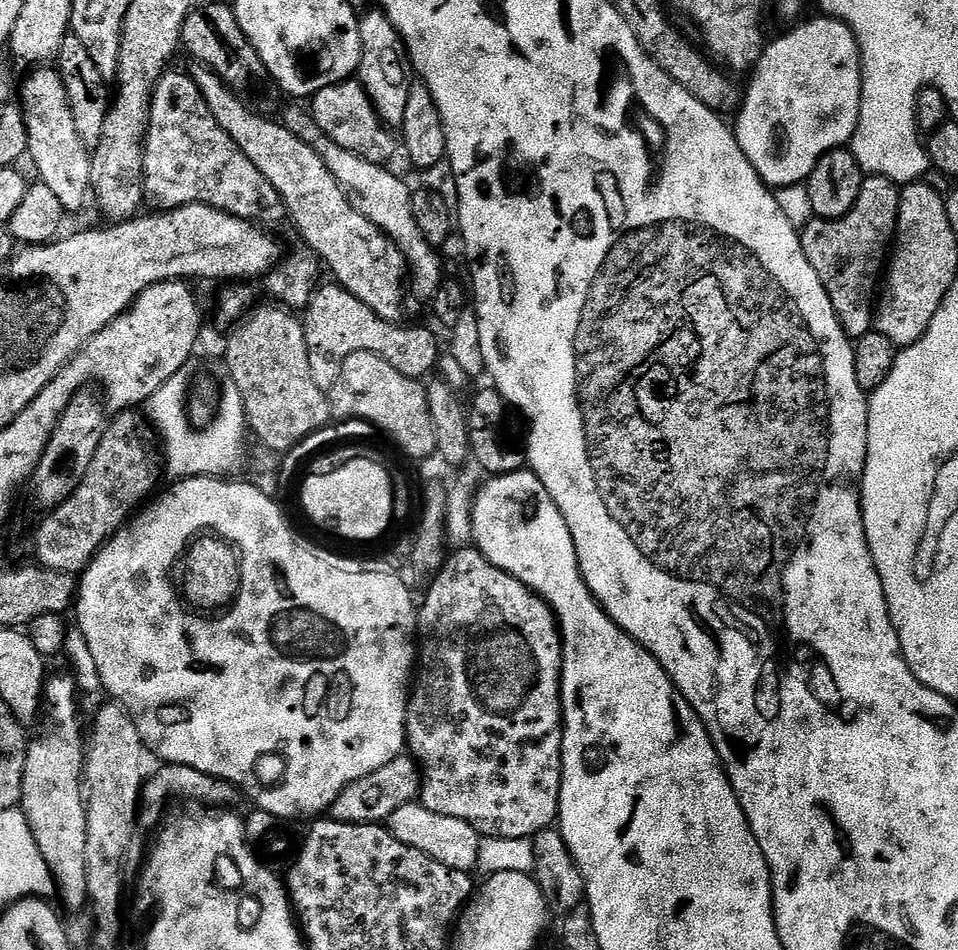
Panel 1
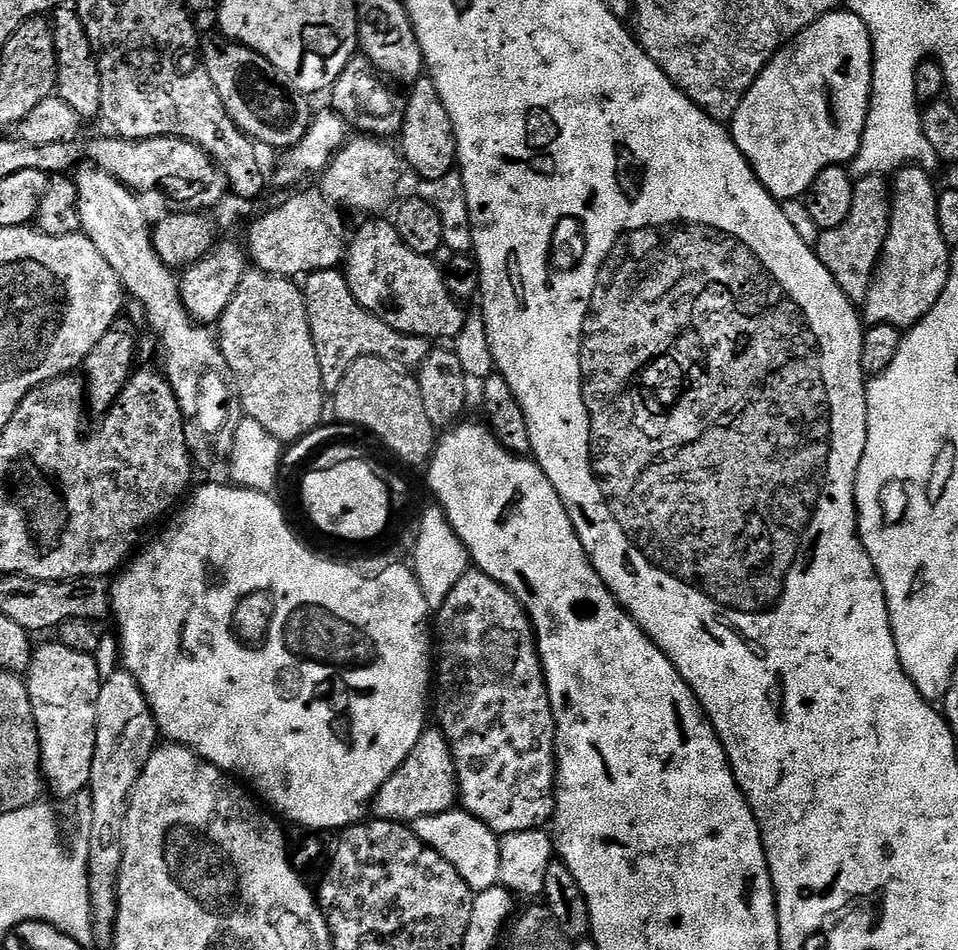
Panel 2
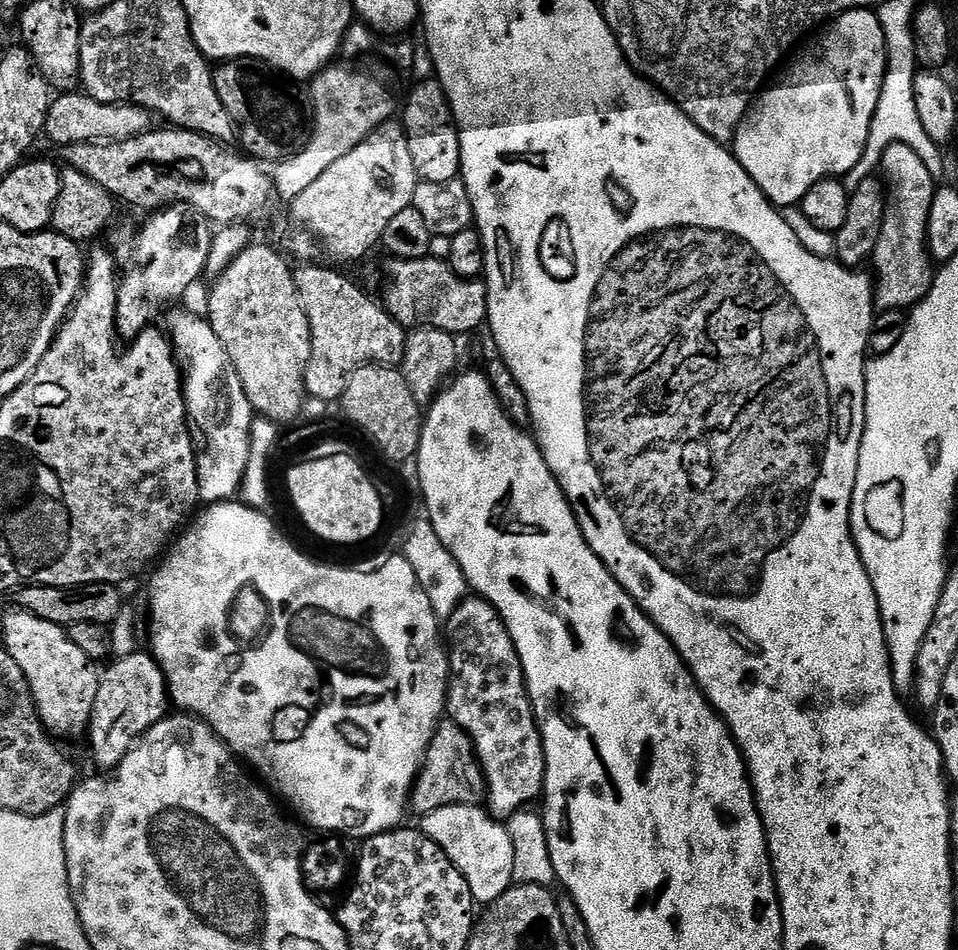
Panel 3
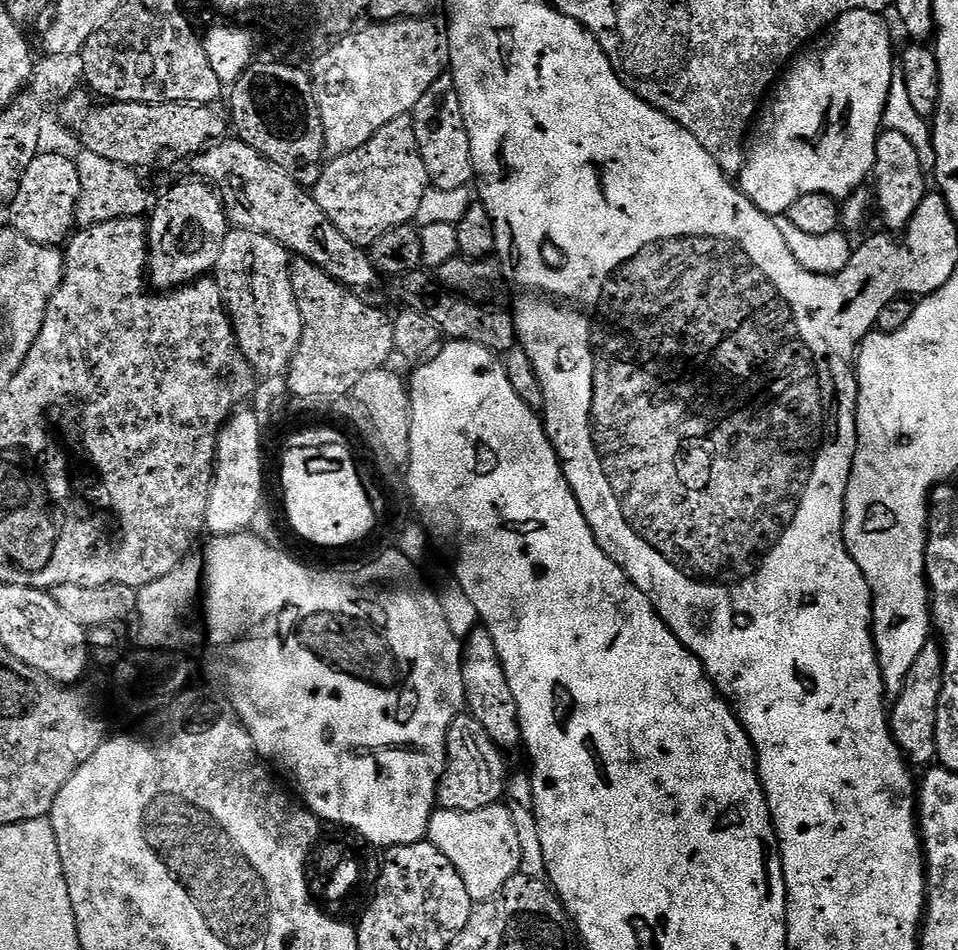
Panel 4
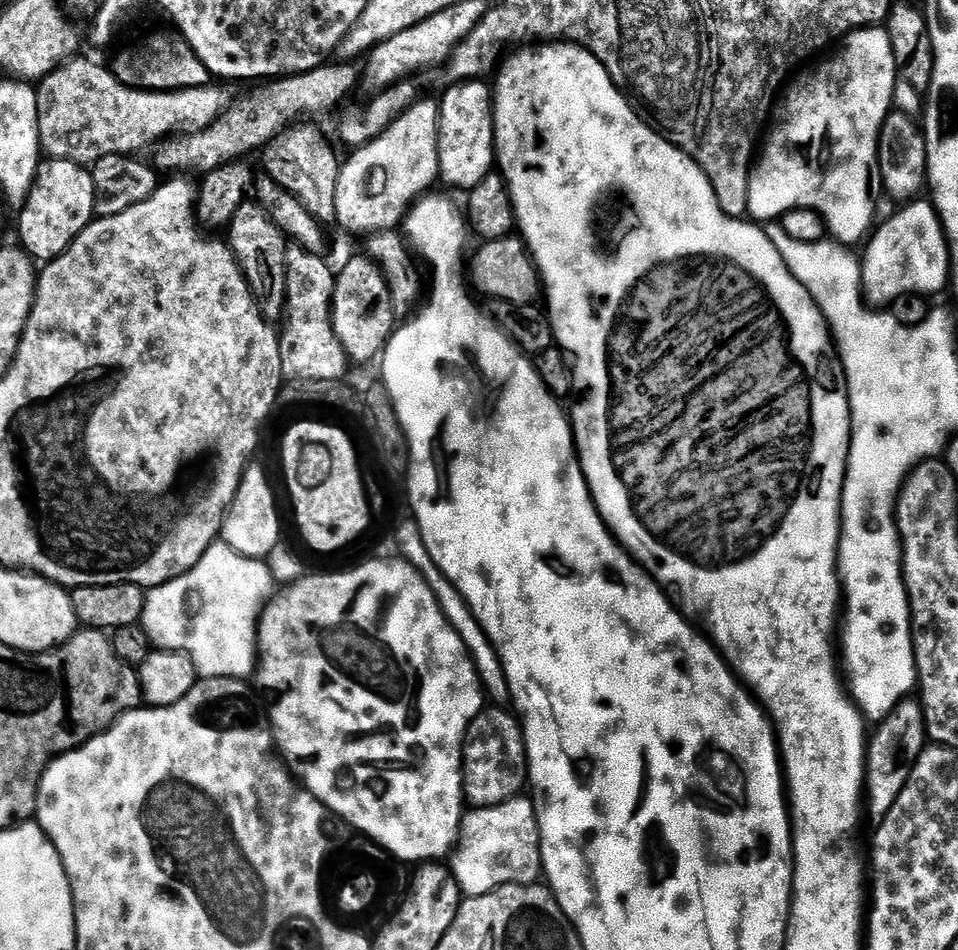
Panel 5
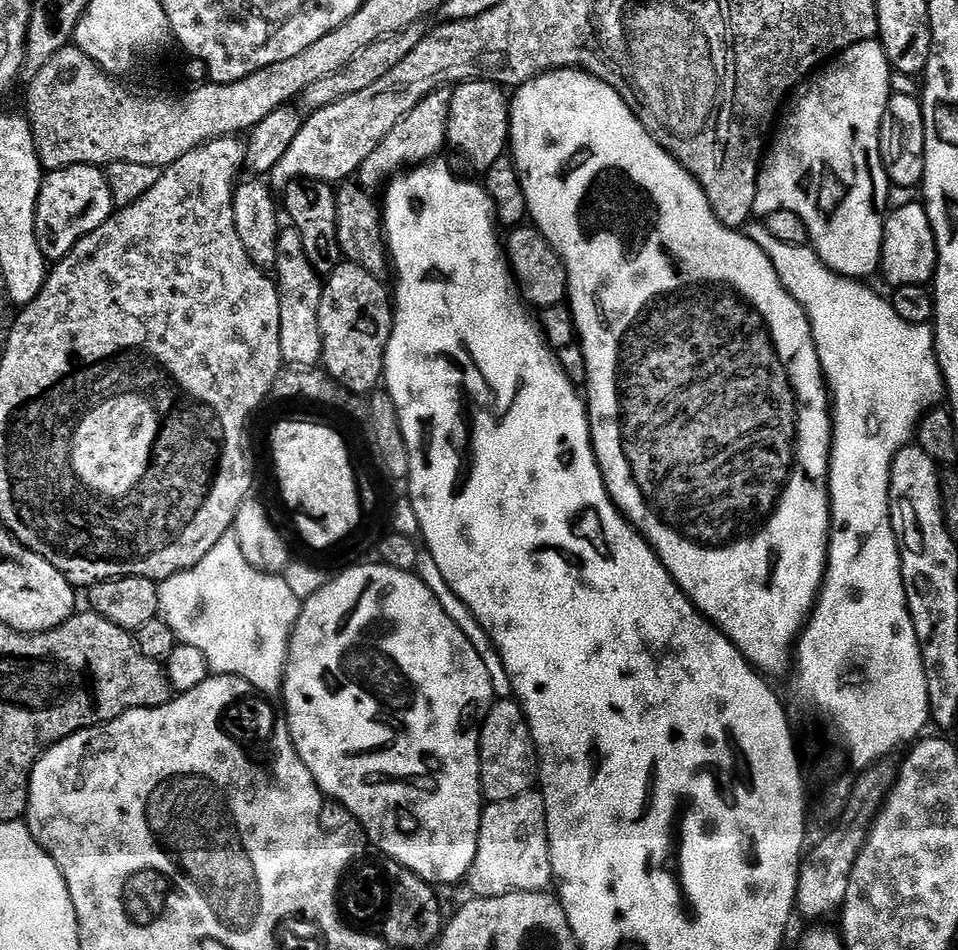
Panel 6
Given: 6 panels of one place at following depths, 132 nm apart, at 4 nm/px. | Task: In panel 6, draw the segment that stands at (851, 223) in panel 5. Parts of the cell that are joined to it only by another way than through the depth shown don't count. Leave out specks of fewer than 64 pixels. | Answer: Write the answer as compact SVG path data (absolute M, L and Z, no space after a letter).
M879 39L851 44L844 52L833 56L795 89L787 105L788 113L786 108L778 124L781 132L771 137L756 179L753 213L760 218L767 218L778 210L798 214L798 218L806 222L811 251L823 258L827 268L852 280L863 281L868 278L864 276L875 272L877 275L882 264L884 222L890 212L890 181L880 153L880 127L882 114L886 114L888 100L894 94L892 80L894 73Z

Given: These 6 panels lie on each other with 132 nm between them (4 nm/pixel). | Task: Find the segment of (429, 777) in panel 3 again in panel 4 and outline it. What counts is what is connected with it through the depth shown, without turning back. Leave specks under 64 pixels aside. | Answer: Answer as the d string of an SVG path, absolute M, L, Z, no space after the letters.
M471 714L457 715L448 728L446 745L446 763L440 776L440 785L436 787L436 803L441 809L449 808L455 812L482 810L486 806L497 803L504 792L504 756L505 753L493 744L490 734Z

